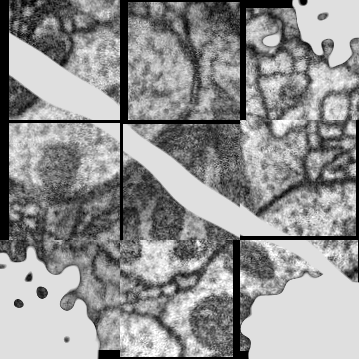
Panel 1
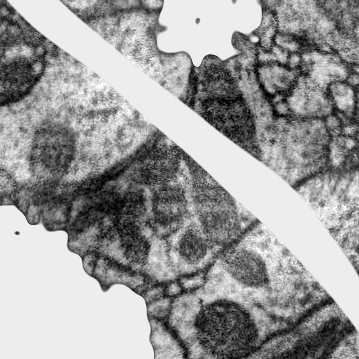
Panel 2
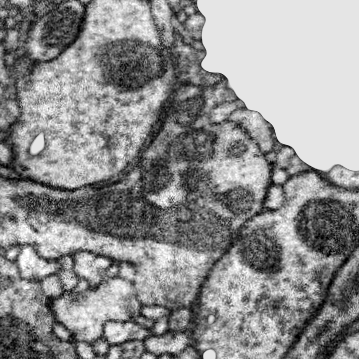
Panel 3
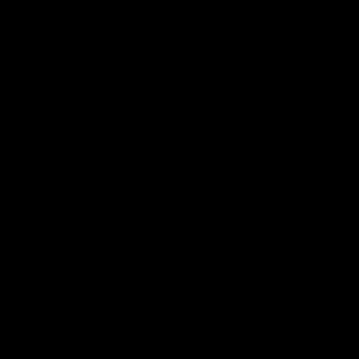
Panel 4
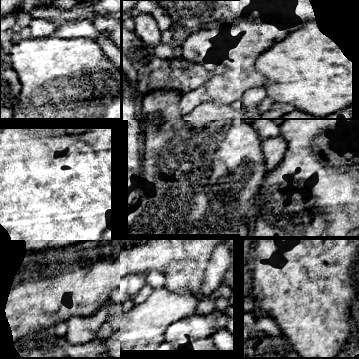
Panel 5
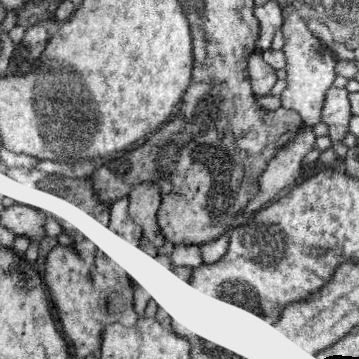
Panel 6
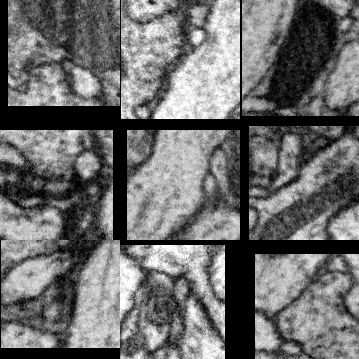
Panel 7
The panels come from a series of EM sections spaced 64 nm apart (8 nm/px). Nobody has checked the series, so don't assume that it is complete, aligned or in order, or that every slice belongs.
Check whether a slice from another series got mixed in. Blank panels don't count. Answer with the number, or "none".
7

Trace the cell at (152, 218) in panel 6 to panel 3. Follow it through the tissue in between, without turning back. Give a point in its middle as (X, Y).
(253, 120)

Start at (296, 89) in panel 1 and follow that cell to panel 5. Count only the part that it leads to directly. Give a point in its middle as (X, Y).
(125, 288)

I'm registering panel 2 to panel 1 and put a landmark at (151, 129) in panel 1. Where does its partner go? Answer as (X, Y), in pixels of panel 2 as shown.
(131, 144)

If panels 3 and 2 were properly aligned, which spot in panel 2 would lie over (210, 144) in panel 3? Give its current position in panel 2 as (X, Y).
(137, 220)

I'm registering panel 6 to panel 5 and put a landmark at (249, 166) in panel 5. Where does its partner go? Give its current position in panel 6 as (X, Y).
(210, 229)

